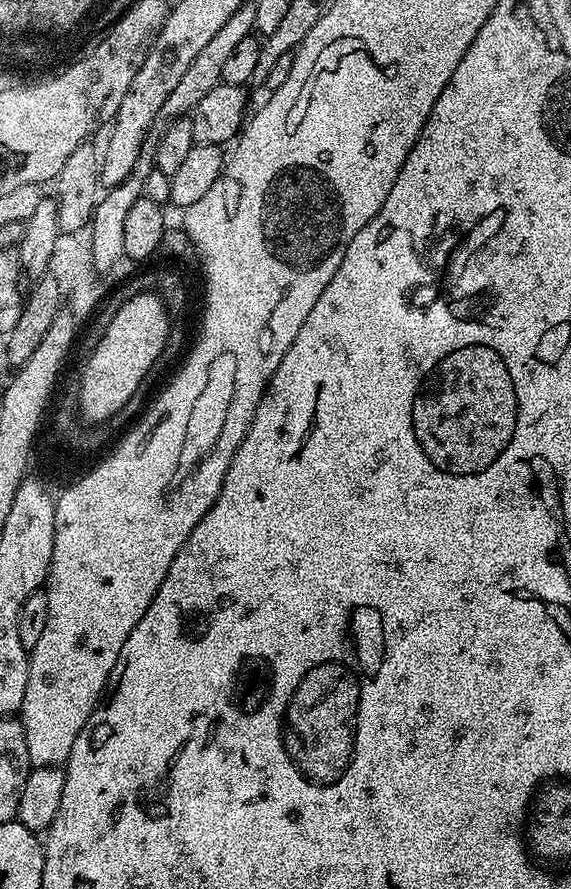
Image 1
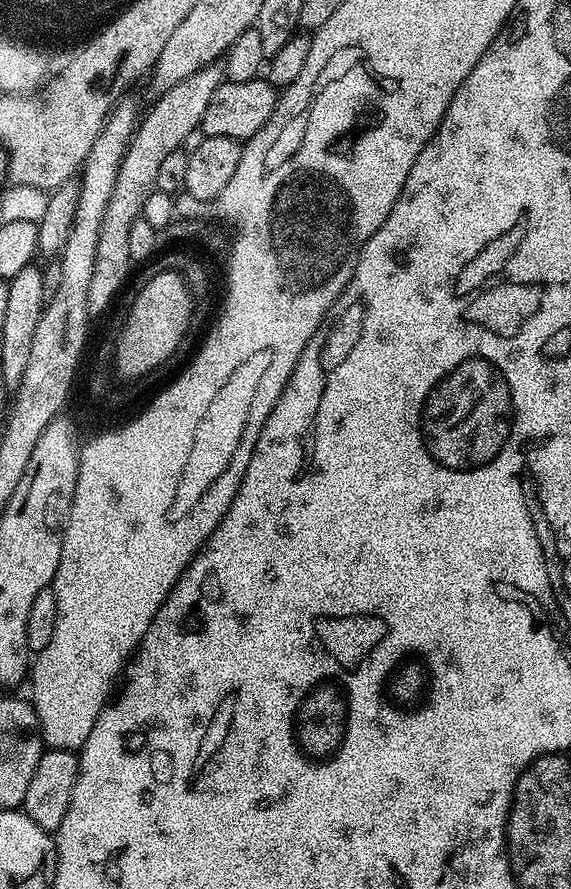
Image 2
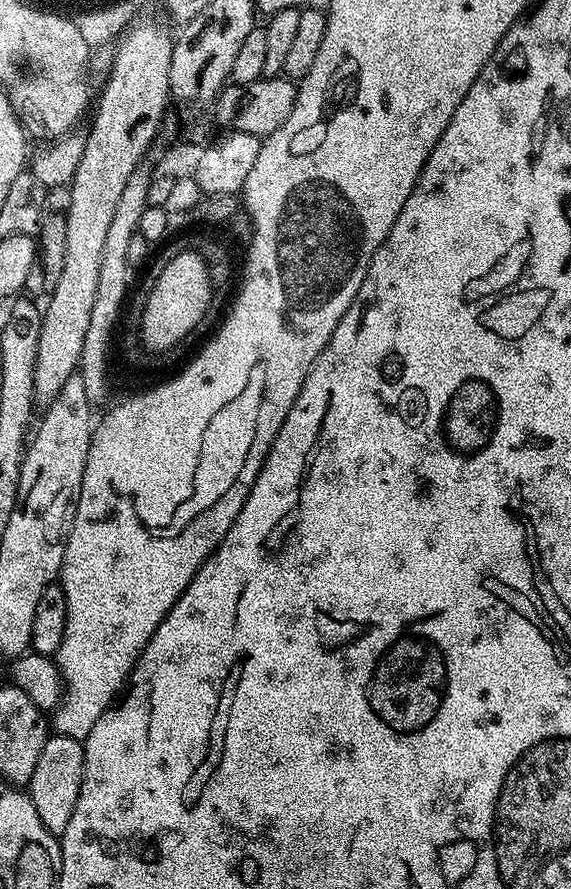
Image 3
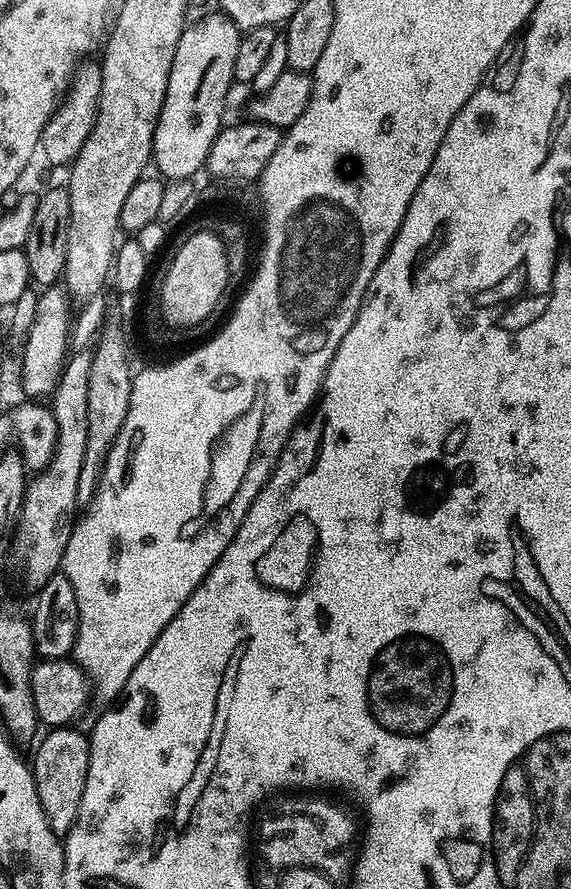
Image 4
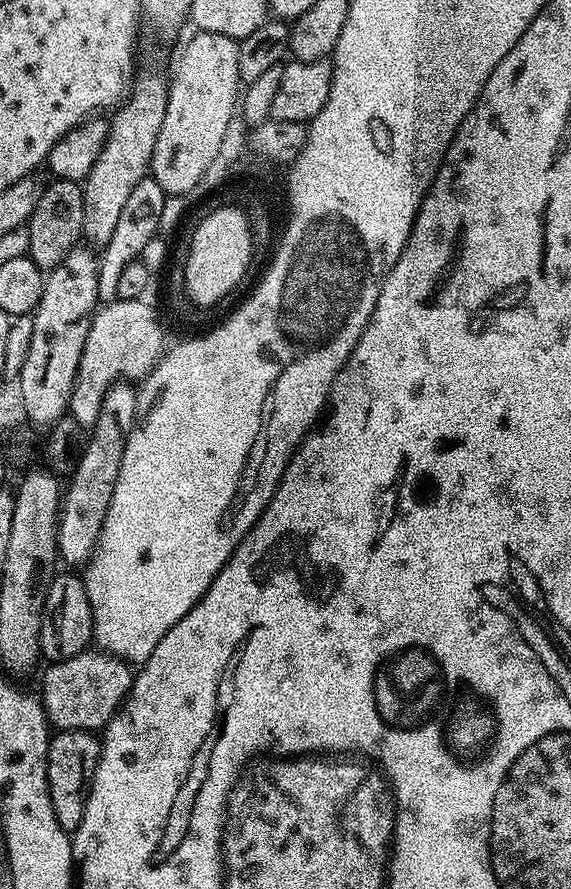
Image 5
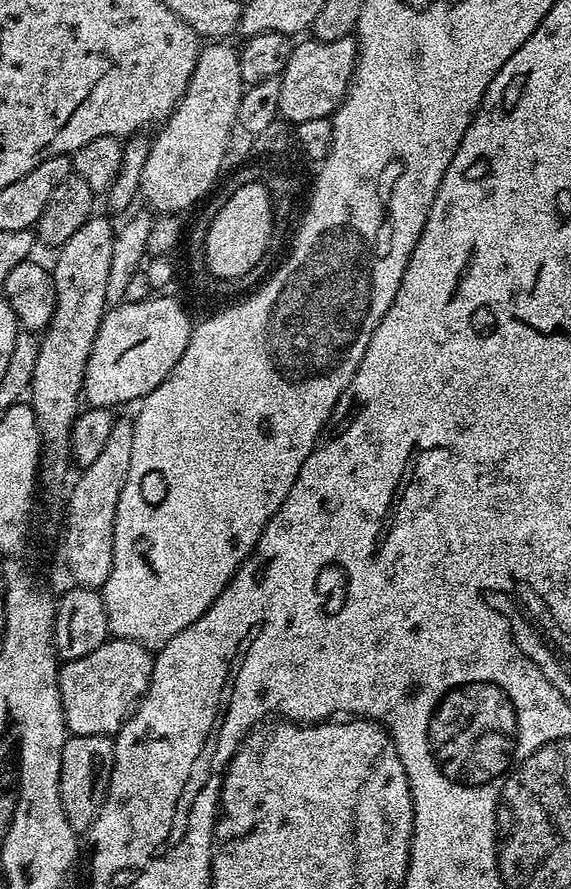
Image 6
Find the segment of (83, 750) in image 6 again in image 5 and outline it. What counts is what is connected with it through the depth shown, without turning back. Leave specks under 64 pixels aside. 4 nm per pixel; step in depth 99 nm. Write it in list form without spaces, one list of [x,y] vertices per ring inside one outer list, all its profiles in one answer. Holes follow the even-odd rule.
[[[82,730],[57,731],[48,742],[48,789],[50,802],[54,806],[54,814],[65,832],[75,833],[82,822],[88,791],[94,778],[94,770],[100,761],[102,740],[96,732]]]

